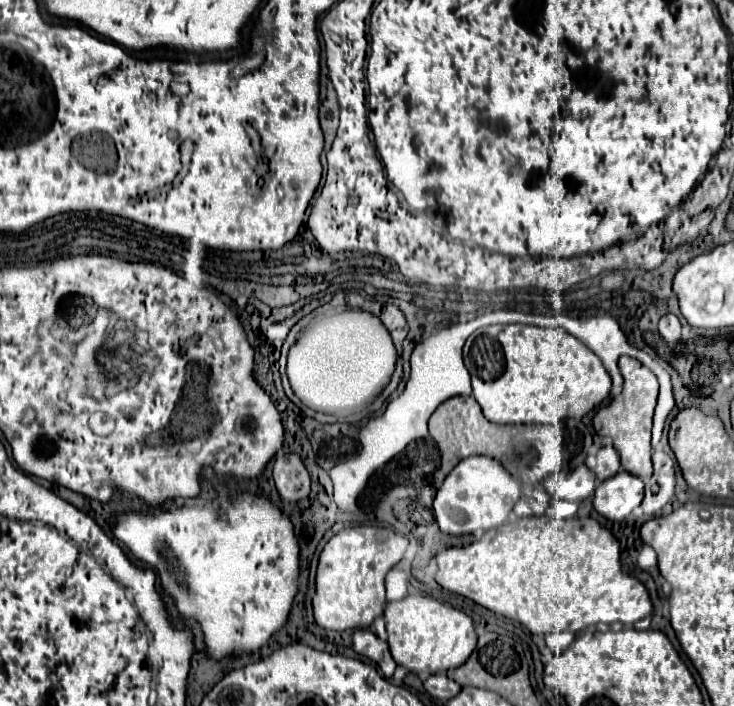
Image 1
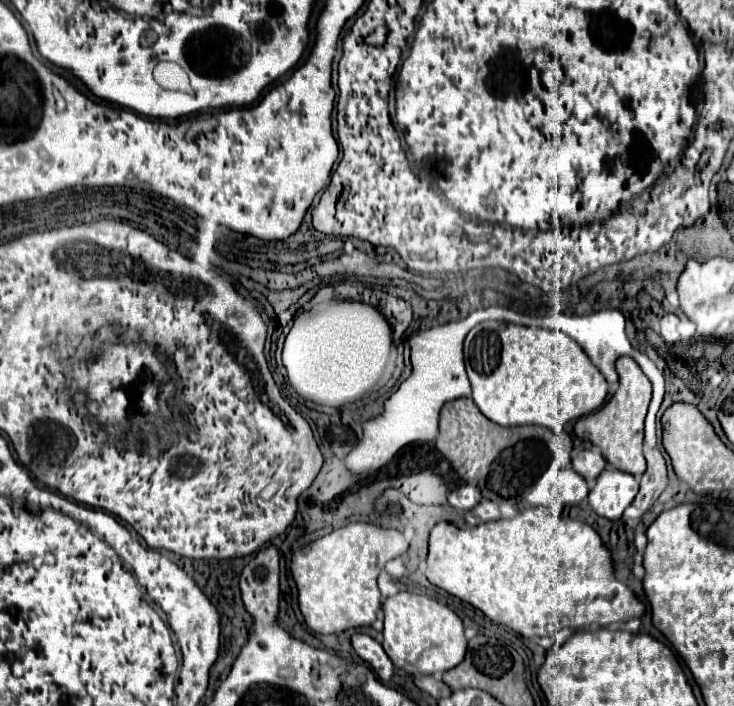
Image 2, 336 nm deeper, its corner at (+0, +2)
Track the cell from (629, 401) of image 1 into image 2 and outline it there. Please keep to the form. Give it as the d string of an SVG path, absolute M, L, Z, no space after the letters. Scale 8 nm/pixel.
M621 356L617 360L617 374L619 374L619 390L613 394L613 398L599 408L597 412L583 416L575 424L575 434L579 438L591 440L597 444L609 464L613 464L617 470L629 472L635 478L641 478L645 472L645 456L643 456L643 420L647 414L647 406L651 400L651 384L647 376L641 372L639 364L629 358Z

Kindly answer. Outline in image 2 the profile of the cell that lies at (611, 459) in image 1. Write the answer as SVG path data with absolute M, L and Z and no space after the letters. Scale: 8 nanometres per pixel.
M585 448L585 450L579 450L577 454L573 454L573 468L577 474L581 474L587 480L589 488L593 488L597 476L605 468L605 464L607 462L599 450L587 450Z

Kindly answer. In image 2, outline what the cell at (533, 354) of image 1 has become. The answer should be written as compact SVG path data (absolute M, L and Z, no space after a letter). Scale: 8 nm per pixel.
M481 322L465 338L465 368L473 386L475 404L489 420L501 426L539 424L551 430L563 428L569 420L597 410L607 396L607 382L583 348L569 336L547 328L527 328L509 322Z

